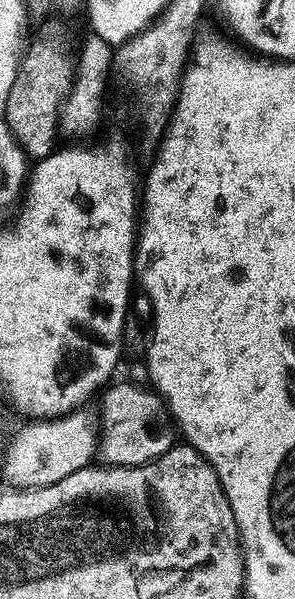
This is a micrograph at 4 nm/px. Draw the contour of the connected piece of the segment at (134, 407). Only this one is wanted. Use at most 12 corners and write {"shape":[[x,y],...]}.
{"shape":[[131,382],[103,389],[98,456],[149,464],[174,446],[159,395]]}

